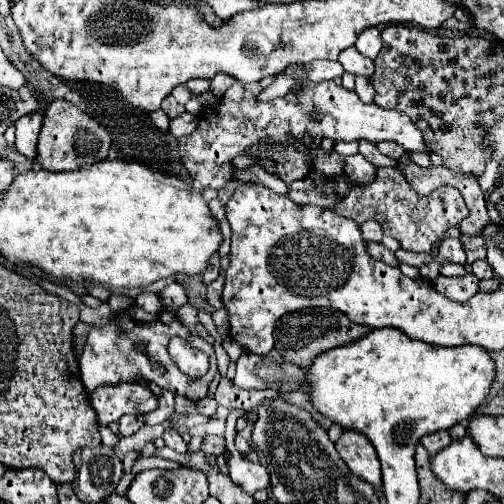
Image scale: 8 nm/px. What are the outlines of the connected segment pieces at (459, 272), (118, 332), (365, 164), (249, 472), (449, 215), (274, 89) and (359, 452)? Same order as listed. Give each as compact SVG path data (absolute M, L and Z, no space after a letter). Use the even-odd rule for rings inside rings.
M442 262L442 266L440 266L440 274L442 274L442 276L464 276L466 270L464 270L464 266L460 266L460 264Z
M132 306L132 308L124 310L120 316L112 318L108 322L108 326L104 326L104 328L90 330L86 346L84 346L84 352L82 352L80 360L78 360L78 366L80 366L80 380L82 380L84 388L88 390L88 394L92 394L96 388L106 386L106 384L114 384L116 386L116 384L122 384L126 380L138 380L140 378L140 380L150 380L150 382L158 384L160 388L172 390L178 396L184 396L184 398L190 396L192 400L200 400L204 396L204 392L208 392L210 382L216 376L214 348L204 338L200 342L198 336L192 336L192 332L186 326L182 326L180 320L174 314L170 314L170 312L148 314L140 306ZM172 336L182 336L182 338L186 338L194 346L198 342L198 348L202 348L202 352L208 354L208 358L210 358L210 370L198 382L192 382L170 360L170 356L168 356L168 340ZM134 342L144 342L148 354L134 352ZM152 362L158 362L164 368L164 372L156 372L156 368L152 366Z
M354 154L354 156L346 156L344 164L342 164L342 174L356 186L364 186L370 184L376 176L376 168L362 156L362 154Z
M233 409L227 417L225 428L226 448L228 458L228 476L234 484L238 484L244 492L254 494L256 490L264 490L270 484L270 476L262 464L250 462L246 456L242 456L235 447L235 436L237 434L236 423L240 417L246 415L244 410Z
M380 168L378 178L370 186L366 186L366 190L358 200L360 202L348 202L348 206L338 204L334 212L352 218L358 224L372 218L376 212L382 212L386 216L386 222L382 224L384 234L396 238L400 246L410 252L430 252L432 246L444 236L448 228L458 226L468 216L468 208L456 188L444 186L438 188L438 194L418 196L410 188L410 184L406 184L400 168Z
M288 74L276 76L276 82L272 86L268 86L268 88L264 88L258 98L260 100L274 100L278 96L286 96L290 92L290 88L294 88L296 84L302 84L302 80L300 78L292 78Z
M344 430L336 440L336 450L358 478L380 490L380 460L372 442L364 434L356 430Z

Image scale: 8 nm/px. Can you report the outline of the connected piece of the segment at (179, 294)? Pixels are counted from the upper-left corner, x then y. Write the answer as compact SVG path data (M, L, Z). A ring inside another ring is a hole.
M177 282L166 286L158 296L161 299L162 307L170 312L175 312L188 303L188 297L183 286Z

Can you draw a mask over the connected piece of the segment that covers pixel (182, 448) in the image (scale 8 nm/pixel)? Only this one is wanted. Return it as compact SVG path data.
M174 428L166 430L166 432L162 434L162 438L164 438L164 442L166 442L168 448L172 448L172 450L176 450L176 452L186 452L186 442L182 440L182 436L180 436Z

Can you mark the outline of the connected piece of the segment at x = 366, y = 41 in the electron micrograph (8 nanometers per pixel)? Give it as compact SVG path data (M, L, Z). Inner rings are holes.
M368 28L364 30L358 40L356 40L356 48L360 54L368 56L368 58L376 58L380 48L382 48L382 36L380 36L380 30L378 28Z

